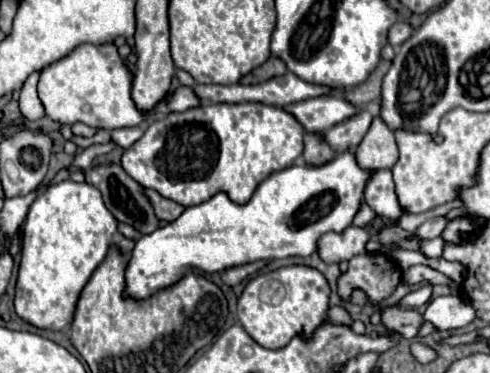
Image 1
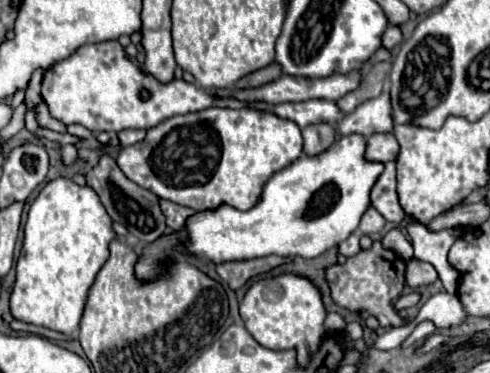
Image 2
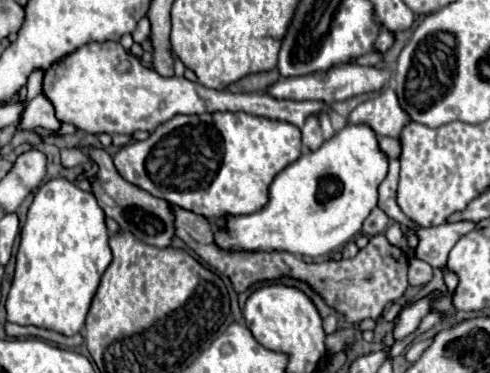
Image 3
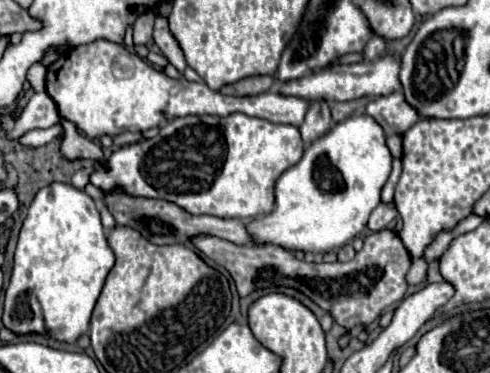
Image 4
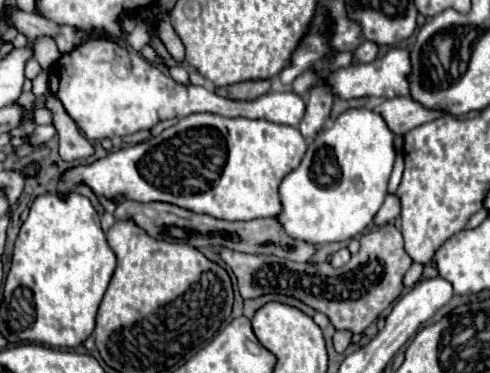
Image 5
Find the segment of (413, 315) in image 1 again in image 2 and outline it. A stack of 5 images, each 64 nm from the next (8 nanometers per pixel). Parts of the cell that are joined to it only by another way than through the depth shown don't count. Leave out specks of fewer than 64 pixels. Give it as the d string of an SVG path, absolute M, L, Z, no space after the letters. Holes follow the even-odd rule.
M374 240L372 248L360 250L356 256L348 258L344 264L328 266L324 272L326 272L326 282L330 286L330 296L334 304L350 312L356 312L362 318L376 316L380 326L398 326L400 316L392 308L392 300L400 298L402 288L406 286L406 280L404 280L406 262L396 256L396 270L394 270L394 264L386 256L396 256L396 254L384 248L380 240Z

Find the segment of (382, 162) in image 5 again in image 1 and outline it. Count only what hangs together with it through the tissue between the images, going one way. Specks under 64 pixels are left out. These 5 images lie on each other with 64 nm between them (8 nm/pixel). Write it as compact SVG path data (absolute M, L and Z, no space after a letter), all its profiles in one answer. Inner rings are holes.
M344 150L344 152L336 154L330 162L326 162L326 164L322 164L322 166L312 166L312 164L302 162L302 164L288 166L288 168L284 168L284 170L280 170L280 172L274 172L272 176L268 176L268 178L258 186L258 190L254 192L252 200L250 200L248 204L244 204L244 206L234 204L226 194L216 194L212 200L208 200L208 202L204 202L204 204L200 204L200 206L190 206L190 208L184 210L184 214L182 214L176 222L170 222L170 224L158 228L156 232L152 232L152 236L142 236L142 238L136 242L134 252L132 252L132 258L130 258L128 268L126 268L126 292L124 292L124 294L126 294L126 296L132 296L132 298L148 298L152 292L158 292L160 288L166 288L166 286L174 284L176 280L180 280L180 278L184 276L184 272L188 272L188 270L192 270L192 268L200 268L200 270L204 270L204 272L222 272L224 268L240 266L240 264L256 262L256 260L288 258L288 256L302 256L302 258L312 256L314 252L318 252L318 240L320 240L322 234L326 234L326 232L336 232L336 234L340 234L340 232L344 232L346 228L352 226L354 216L358 214L360 206L364 204L364 190L366 190L366 184L368 184L368 180L370 180L372 174L374 174L374 170L364 170L364 168L358 166L354 150Z

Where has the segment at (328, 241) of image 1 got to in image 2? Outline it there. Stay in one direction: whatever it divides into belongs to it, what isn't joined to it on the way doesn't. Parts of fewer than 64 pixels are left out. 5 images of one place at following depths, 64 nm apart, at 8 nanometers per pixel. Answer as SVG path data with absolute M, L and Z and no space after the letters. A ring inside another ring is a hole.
M358 234L348 236L348 240L344 240L344 244L340 244L340 254L344 256L354 256L360 252L360 242L358 242Z

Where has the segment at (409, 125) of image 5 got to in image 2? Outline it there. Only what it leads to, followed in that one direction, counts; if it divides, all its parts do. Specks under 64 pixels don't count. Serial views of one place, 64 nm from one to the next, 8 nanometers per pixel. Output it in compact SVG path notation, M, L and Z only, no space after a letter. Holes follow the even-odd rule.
M384 90L378 98L372 98L360 104L354 112L346 114L336 136L346 136L348 132L364 132L364 136L394 132L394 110L390 92Z

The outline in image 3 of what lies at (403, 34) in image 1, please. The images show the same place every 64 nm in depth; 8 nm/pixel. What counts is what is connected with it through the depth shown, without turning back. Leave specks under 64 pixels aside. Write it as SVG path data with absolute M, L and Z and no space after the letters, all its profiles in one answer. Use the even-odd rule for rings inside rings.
M380 30L380 34L378 34L378 38L376 38L376 42L374 42L374 52L380 52L380 54L384 54L390 46L392 46L392 42L394 42L394 36L392 36L392 32L388 32L388 30Z

